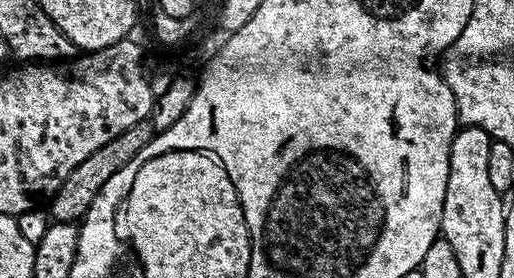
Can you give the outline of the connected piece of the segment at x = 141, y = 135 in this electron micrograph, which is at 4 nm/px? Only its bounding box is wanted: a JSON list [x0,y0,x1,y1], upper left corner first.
[48,119,155,224]

